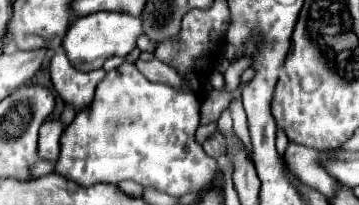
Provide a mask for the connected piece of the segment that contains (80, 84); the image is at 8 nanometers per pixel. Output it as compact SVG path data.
M57 52L51 58L51 82L57 90L57 94L63 98L65 104L73 104L77 110L83 110L91 104L95 86L99 80L105 78L105 70L91 70L81 72L77 70L65 52Z

